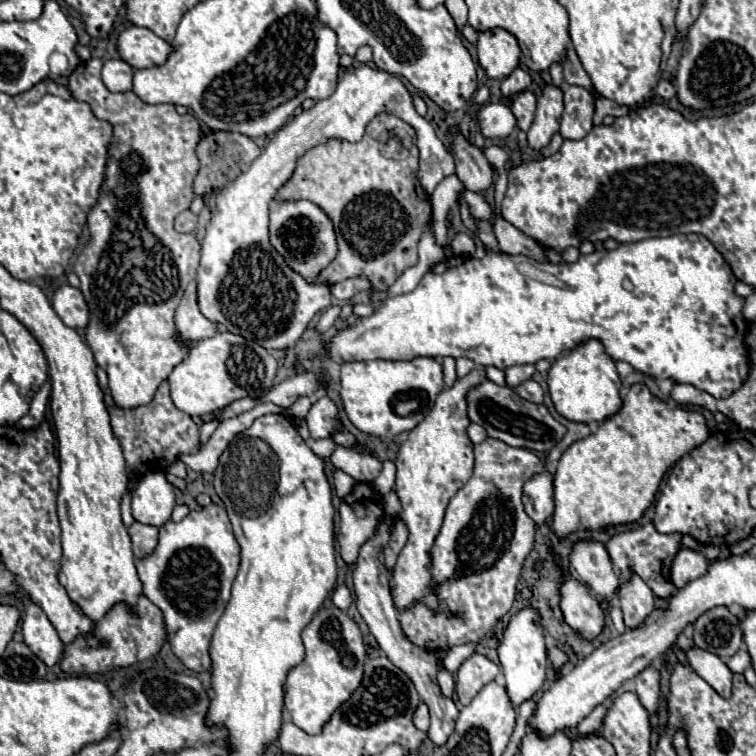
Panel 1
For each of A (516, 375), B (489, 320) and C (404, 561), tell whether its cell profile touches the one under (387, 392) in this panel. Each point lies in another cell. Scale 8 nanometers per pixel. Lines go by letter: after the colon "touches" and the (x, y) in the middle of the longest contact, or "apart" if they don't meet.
A: apart
B: touches (391, 360)
C: touches (428, 411)

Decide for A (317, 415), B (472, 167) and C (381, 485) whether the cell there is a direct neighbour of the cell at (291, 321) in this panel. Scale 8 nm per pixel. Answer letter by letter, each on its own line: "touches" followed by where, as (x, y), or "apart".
A: apart
B: touches (453, 159)
C: apart

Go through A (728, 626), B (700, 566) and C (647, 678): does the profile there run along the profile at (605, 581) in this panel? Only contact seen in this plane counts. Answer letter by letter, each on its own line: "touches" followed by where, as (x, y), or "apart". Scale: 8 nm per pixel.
A: apart
B: apart
C: apart

